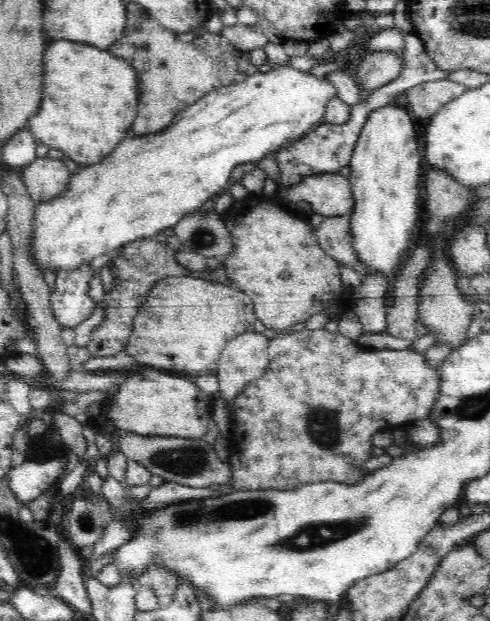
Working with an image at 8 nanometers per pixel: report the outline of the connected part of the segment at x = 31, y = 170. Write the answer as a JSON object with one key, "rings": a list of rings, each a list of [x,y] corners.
{"rings":[[[37,158],[21,171],[22,180],[34,202],[43,203],[59,197],[67,188],[71,173],[61,160]]]}

